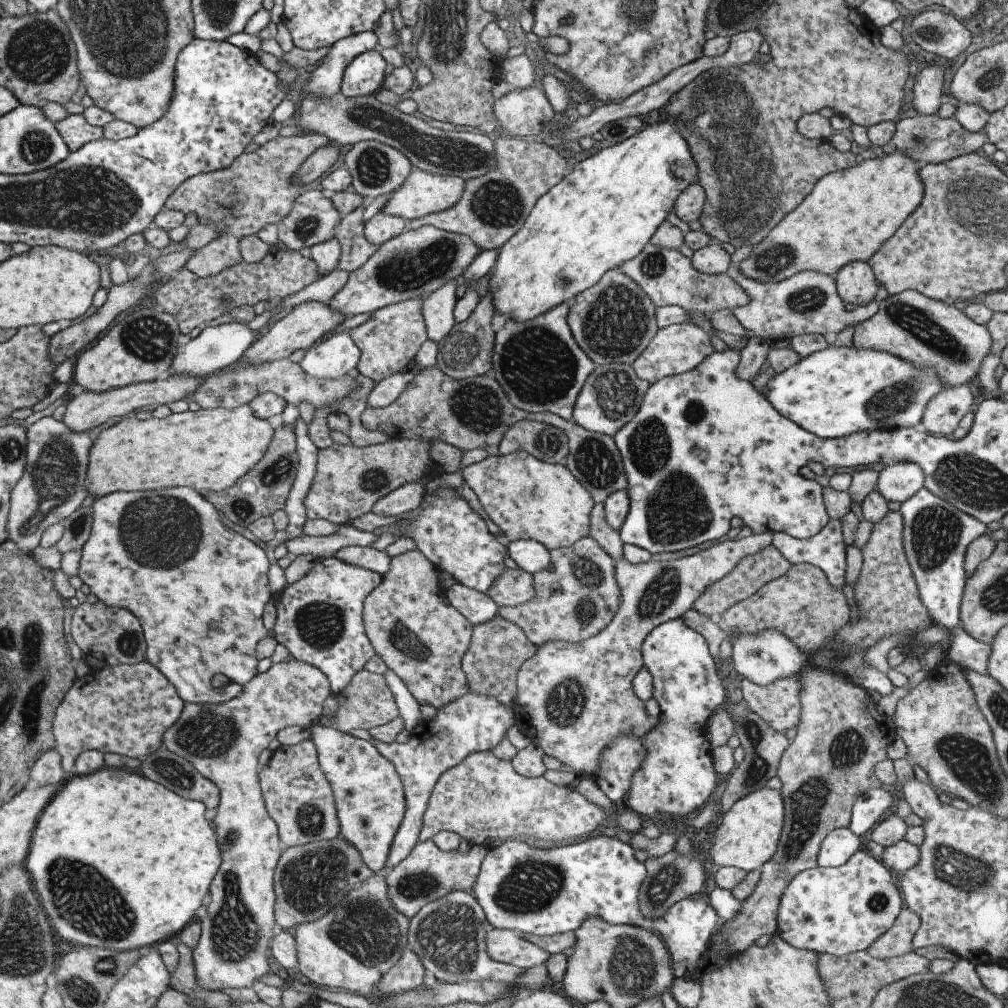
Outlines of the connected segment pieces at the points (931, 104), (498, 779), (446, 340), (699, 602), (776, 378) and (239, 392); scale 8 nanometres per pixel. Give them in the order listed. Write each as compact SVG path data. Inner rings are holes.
M934 63L926 65L915 77L915 83L913 88L913 100L912 106L916 111L917 115L935 115L940 103L942 102L943 92L942 88L946 85L946 80L943 78L943 72L948 71L948 69L943 70Z
M477 751L468 754L460 763L455 766L448 768L445 772L442 772L436 780L434 787L431 789L429 798L427 799L427 804L425 810L422 814L422 823L420 826L420 831L417 837L419 843L423 841L431 840L432 837L438 834L438 832L445 831L450 833L455 833L460 836L460 838L466 838L473 845L491 845L494 840L507 841L508 839L517 839L521 842L530 844L531 847L537 846L537 848L555 848L557 844L561 846L561 840L567 840L567 838L585 838L589 836L595 826L602 822L603 820L608 820L611 817L611 813L608 815L603 815L601 809L585 800L581 794L563 785L555 785L545 780L544 777L524 777L523 775L518 775L517 772L513 770L510 761L499 760L496 756L493 756L491 751Z
M483 286L483 296L479 298L479 302L477 302L467 319L460 323L453 323L449 332L441 338L441 340L436 342L437 360L435 366L452 379L466 379L489 372L491 370L491 355L495 334L493 330L491 330L491 317L493 315L491 297L488 296L487 291L485 292L485 286Z
M766 546L754 555L743 557L727 576L715 581L707 587L697 600L694 600L692 609L706 617L715 618L725 612L731 605L745 600L754 592L757 592L767 581L773 580L787 572L789 562L781 556L781 553L773 546Z
M827 348L811 353L781 372L775 373L766 383L764 397L777 414L797 424L805 432L820 439L836 439L857 431L889 430L895 427L918 427L924 406L942 388L936 373L924 367L916 369L908 362L873 349Z
M287 357L256 365L249 363L245 366L238 365L238 362L235 361L207 376L196 386L196 391L193 391L190 398L187 398L185 402L193 402L199 408L205 410L217 407L232 409L247 404L260 393L273 393L293 406L297 406L299 402L306 401L316 409L339 400L344 394L356 387L354 373L347 374L339 380L311 380L297 363L292 363Z

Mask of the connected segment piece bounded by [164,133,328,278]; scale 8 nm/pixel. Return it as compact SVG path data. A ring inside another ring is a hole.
M309 133L300 136L278 136L259 145L253 153L241 153L224 169L205 174L198 174L184 180L164 202L165 208L180 213L193 214L199 225L205 225L218 230L218 235L205 246L195 249L185 262L184 267L198 277L215 276L223 269L241 262L238 242L246 236L257 234L267 224L278 223L292 208L294 200L299 194L299 185L290 183L300 164L316 148L326 145L326 136Z

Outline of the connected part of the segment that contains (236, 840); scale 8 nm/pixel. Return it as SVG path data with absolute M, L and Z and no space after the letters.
M288 658L273 663L265 672L257 673L242 685L242 693L223 704L206 705L184 702L177 720L163 733L162 746L185 758L197 772L205 766L205 776L219 791L217 814L213 826L217 832L217 846L221 848L221 866L209 884L209 904L206 918L200 921L200 935L191 951L193 976L199 988L215 992L257 988L256 981L269 972L270 940L277 924L274 922L273 873L280 857L281 844L278 830L265 810L258 783L257 757L263 752L277 732L287 727L311 728L321 718L323 700L331 694L327 677L313 665Z

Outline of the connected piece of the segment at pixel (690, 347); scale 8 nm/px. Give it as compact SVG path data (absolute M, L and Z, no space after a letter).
M693 323L671 325L656 329L655 336L647 343L645 350L632 362L631 366L637 378L649 384L660 378L678 375L695 368L706 356L713 353L707 334Z

